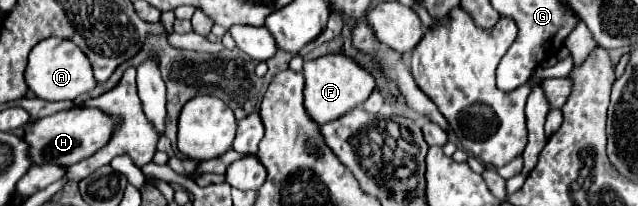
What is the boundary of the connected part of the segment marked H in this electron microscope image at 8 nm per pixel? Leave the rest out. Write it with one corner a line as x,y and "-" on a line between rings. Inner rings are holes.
69,109
29,123
25,127
23,139
27,139
27,155
31,157
31,163
43,165
43,161
51,161
55,165
69,167
101,149
115,131
115,125
117,121
113,117
107,117
99,109

